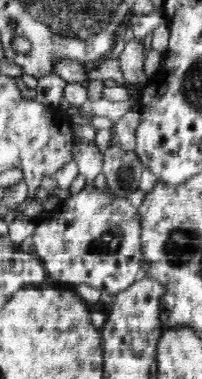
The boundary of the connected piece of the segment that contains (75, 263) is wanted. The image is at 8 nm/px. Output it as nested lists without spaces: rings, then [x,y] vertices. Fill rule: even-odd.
[[[76,138],[73,158],[79,174],[85,176],[84,188],[51,211],[43,211],[30,219],[35,224],[32,251],[41,261],[50,282],[86,284],[115,296],[134,284],[140,270],[141,217],[128,198],[101,192],[94,186],[93,182],[103,168],[103,153],[94,142]]]

